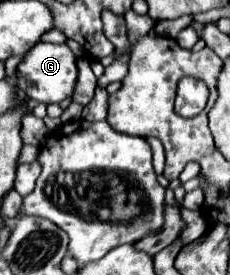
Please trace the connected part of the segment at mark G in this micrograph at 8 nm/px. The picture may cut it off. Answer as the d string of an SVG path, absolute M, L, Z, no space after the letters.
M38 42L16 66L16 88L24 92L28 98L44 104L60 102L74 92L76 84L76 58L66 44L50 44Z

